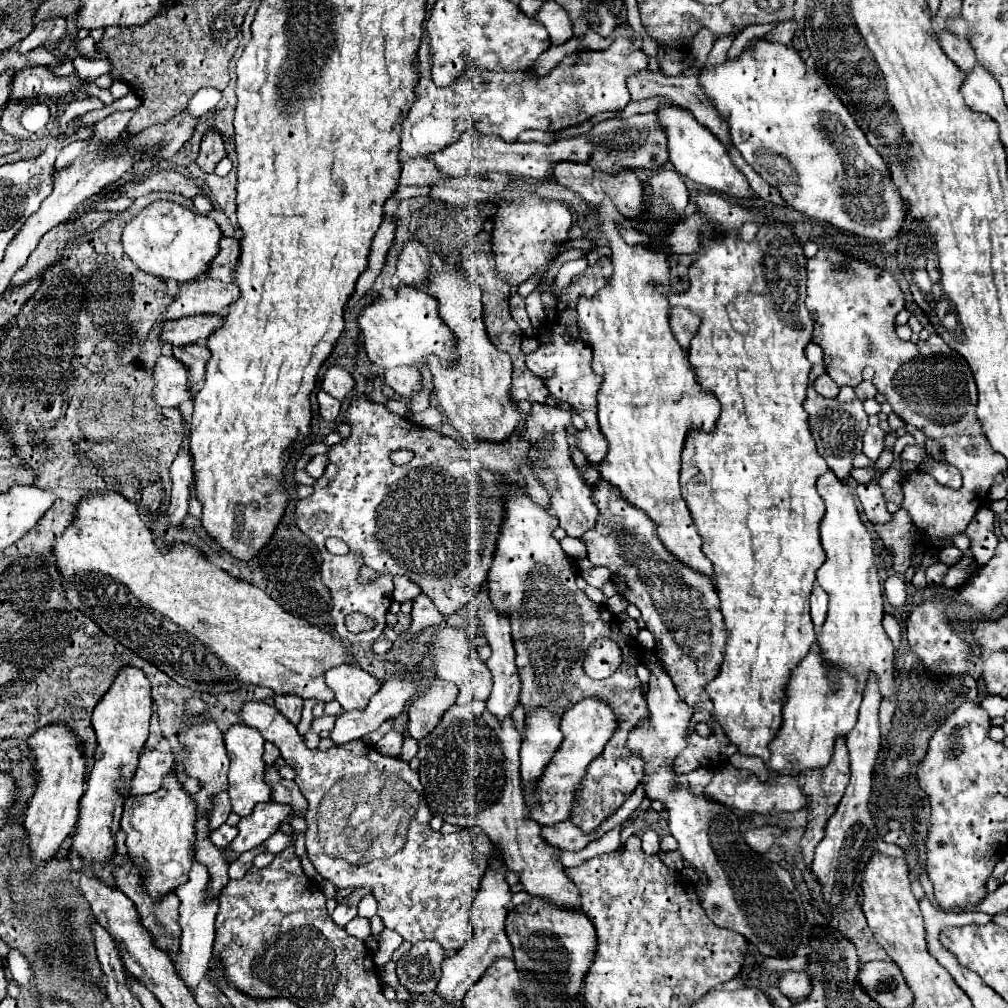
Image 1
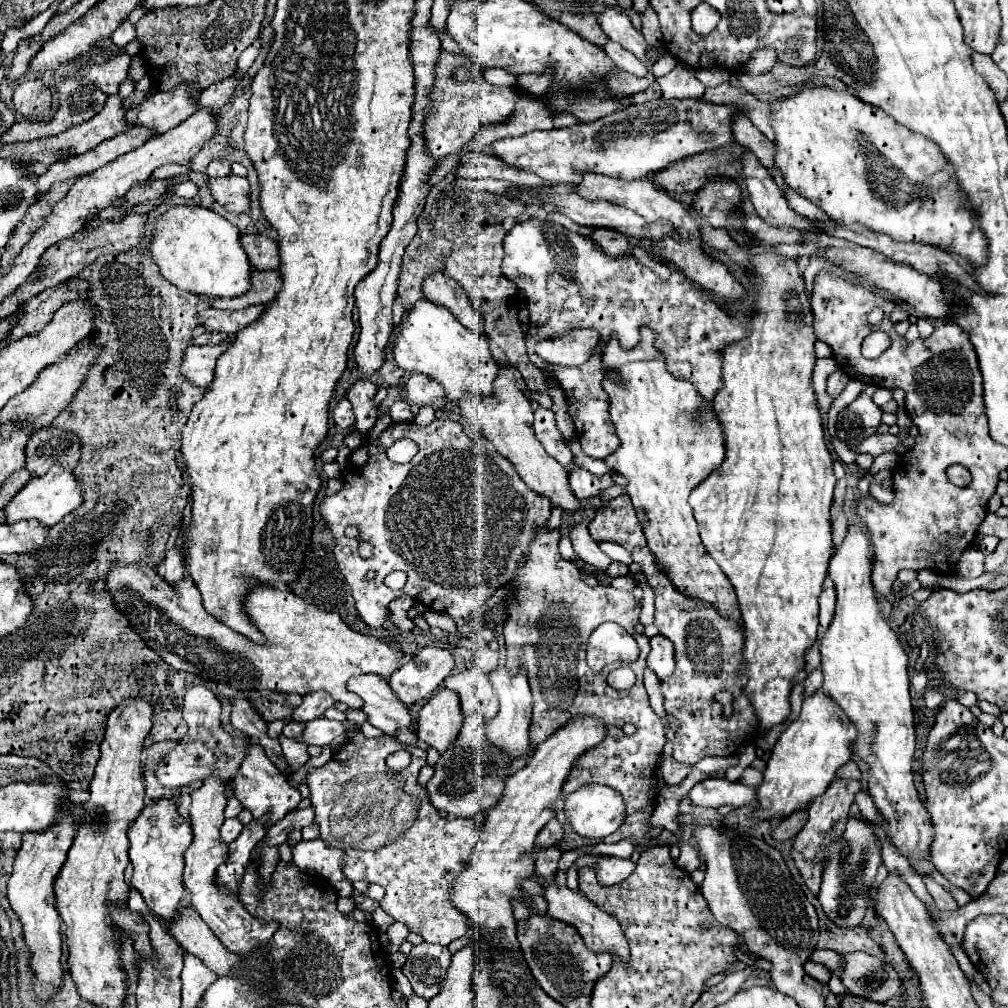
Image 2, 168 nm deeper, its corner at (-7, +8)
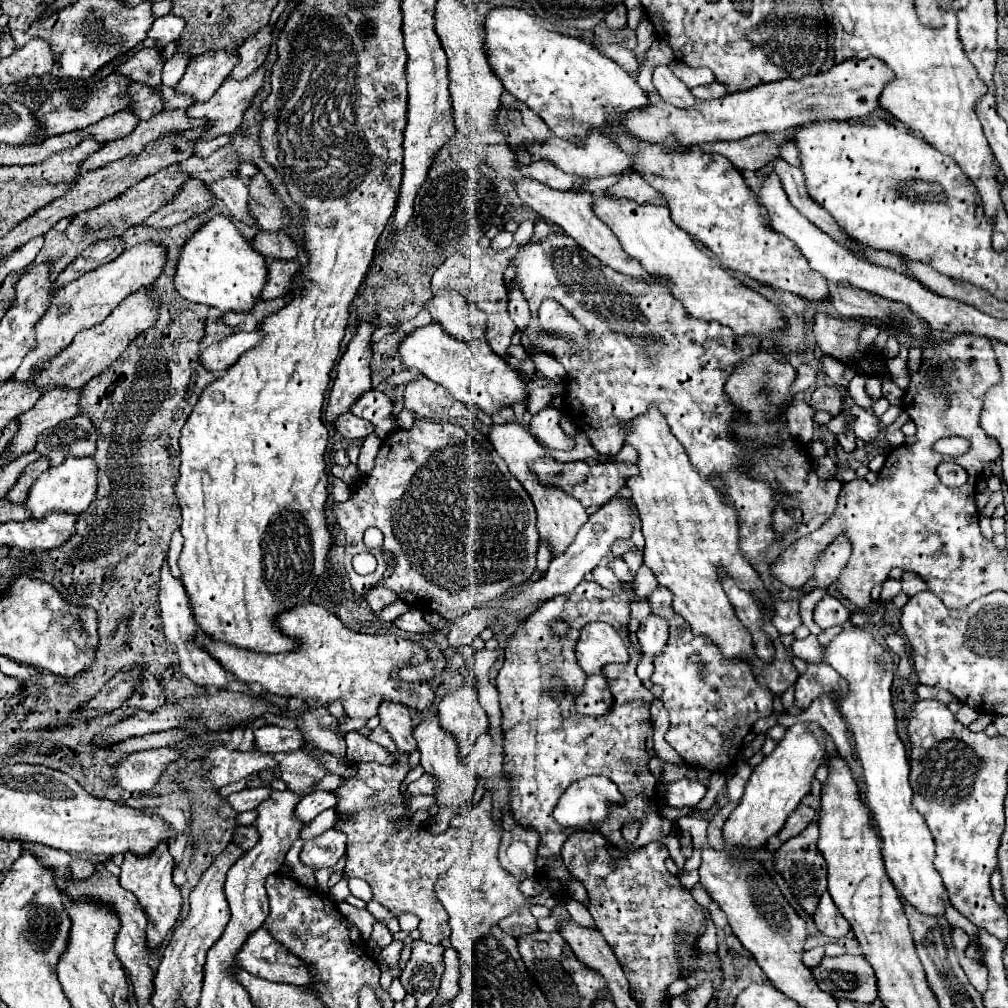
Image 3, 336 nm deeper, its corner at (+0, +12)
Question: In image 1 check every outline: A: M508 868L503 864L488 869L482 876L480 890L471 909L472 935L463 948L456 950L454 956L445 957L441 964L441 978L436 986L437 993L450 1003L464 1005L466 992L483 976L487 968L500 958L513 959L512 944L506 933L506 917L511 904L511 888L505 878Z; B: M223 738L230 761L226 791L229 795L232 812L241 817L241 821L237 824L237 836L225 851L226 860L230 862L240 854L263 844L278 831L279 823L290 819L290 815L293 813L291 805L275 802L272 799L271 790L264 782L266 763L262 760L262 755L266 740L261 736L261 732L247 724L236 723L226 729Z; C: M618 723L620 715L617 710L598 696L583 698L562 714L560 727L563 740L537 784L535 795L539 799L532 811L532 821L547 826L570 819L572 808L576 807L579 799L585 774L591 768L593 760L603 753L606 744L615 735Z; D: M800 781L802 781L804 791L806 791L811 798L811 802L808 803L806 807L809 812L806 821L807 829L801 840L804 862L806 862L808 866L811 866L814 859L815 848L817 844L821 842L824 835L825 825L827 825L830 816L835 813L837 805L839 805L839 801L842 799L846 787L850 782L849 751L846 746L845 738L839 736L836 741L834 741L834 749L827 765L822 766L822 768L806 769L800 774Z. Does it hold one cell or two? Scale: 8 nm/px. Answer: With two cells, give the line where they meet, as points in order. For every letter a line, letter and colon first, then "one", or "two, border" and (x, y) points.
A: one
B: two, border (272, 799), (261, 801), (247, 815), (241, 817)
C: one
D: one

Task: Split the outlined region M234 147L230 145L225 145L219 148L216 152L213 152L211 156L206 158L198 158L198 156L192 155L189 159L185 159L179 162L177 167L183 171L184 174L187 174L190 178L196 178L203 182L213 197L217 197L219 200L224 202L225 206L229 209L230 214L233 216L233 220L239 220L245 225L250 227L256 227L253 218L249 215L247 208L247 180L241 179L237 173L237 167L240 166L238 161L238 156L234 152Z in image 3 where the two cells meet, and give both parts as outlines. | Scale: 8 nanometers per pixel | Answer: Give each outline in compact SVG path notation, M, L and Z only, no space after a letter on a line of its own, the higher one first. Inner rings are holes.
M225 145L213 152L211 156L198 158L198 156L192 155L189 159L185 159L176 165L188 177L196 178L196 180L200 180L208 187L218 177L230 173L238 175L237 167L240 166L240 162L234 151L234 147Z
M230 173L212 181L208 190L213 197L217 197L224 202L230 214L232 214L233 220L239 220L245 225L256 227L253 218L249 215L246 204L248 199L246 183L247 180L241 179L239 175Z

